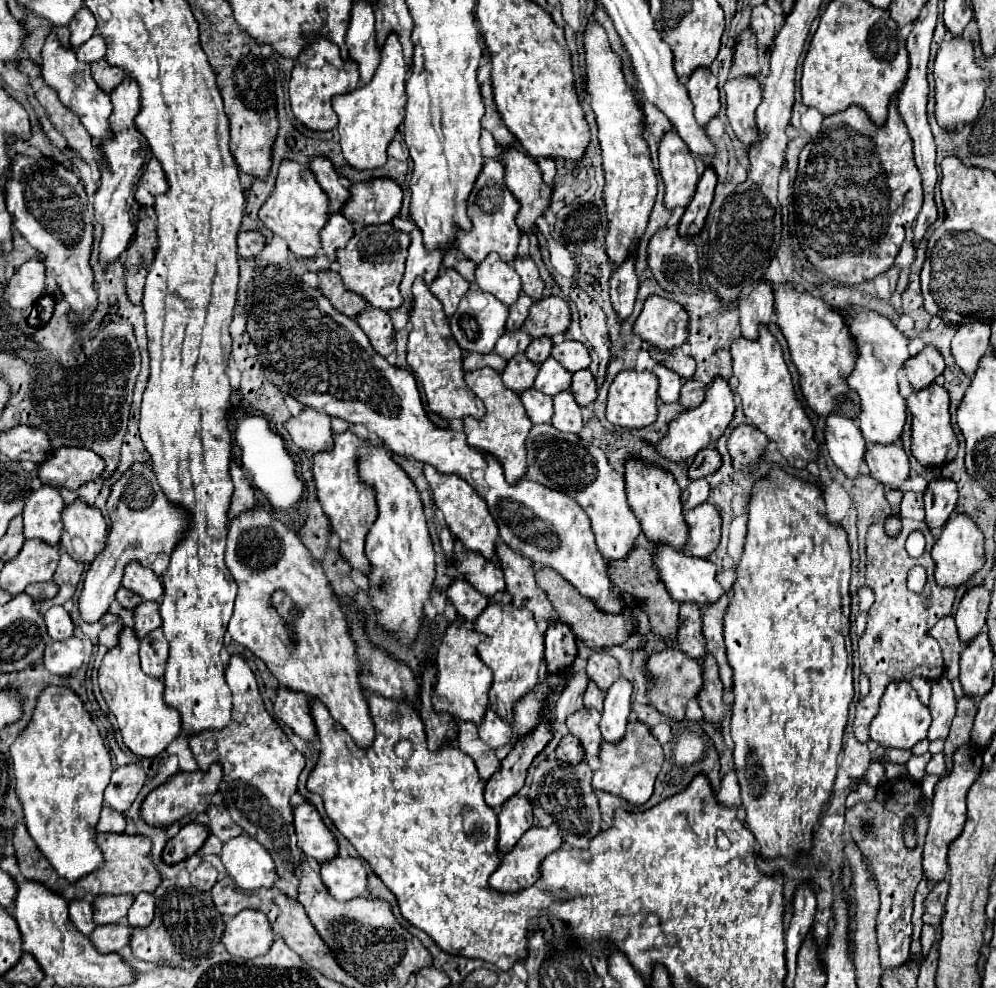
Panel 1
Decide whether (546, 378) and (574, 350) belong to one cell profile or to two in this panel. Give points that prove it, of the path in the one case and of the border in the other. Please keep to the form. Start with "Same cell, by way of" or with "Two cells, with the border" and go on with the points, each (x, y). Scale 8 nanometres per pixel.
Two cells, with the border (550, 356), (557, 359), (572, 374)

